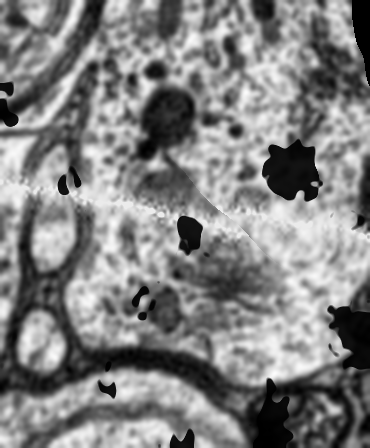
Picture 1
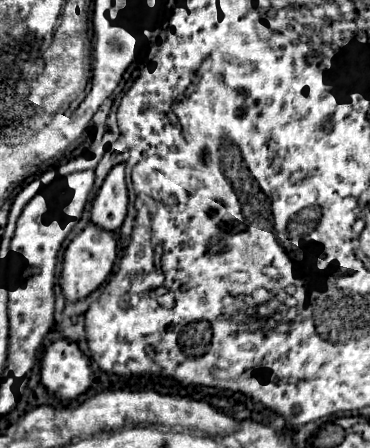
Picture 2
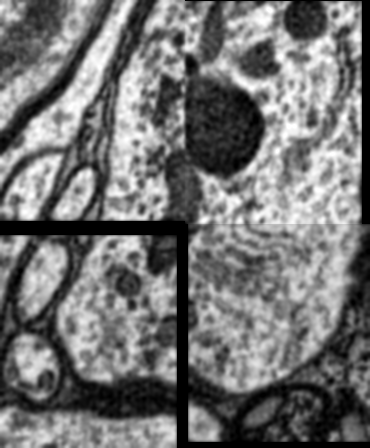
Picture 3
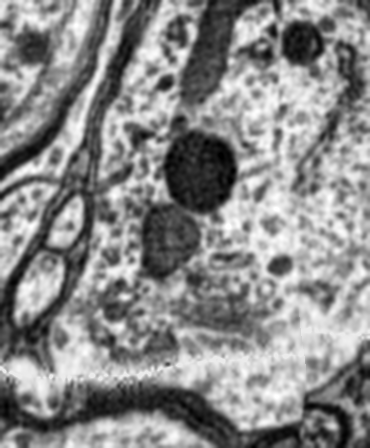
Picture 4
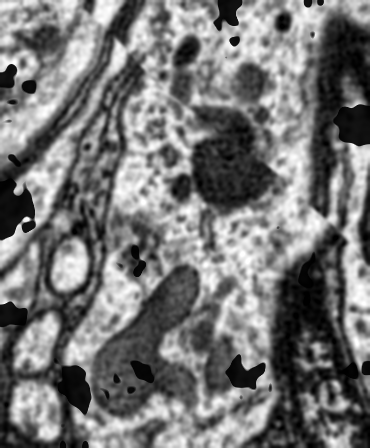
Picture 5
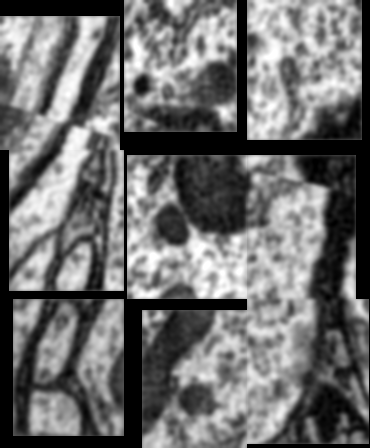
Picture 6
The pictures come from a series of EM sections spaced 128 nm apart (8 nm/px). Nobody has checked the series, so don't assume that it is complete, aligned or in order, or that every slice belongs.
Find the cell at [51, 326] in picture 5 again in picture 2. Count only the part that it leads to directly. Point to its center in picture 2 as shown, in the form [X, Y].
[88, 259]

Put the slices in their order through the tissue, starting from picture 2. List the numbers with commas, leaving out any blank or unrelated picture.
2, 1, 4, 3, 6, 5

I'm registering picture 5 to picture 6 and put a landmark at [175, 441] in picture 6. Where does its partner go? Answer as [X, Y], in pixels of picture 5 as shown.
[154, 408]

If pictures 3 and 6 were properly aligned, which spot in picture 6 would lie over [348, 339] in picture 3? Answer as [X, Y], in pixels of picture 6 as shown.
[347, 385]

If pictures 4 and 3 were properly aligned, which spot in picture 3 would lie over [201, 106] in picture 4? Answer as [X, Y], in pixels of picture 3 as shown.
[211, 66]

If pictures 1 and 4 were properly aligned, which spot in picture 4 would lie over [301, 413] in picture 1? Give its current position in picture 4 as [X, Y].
[316, 426]

